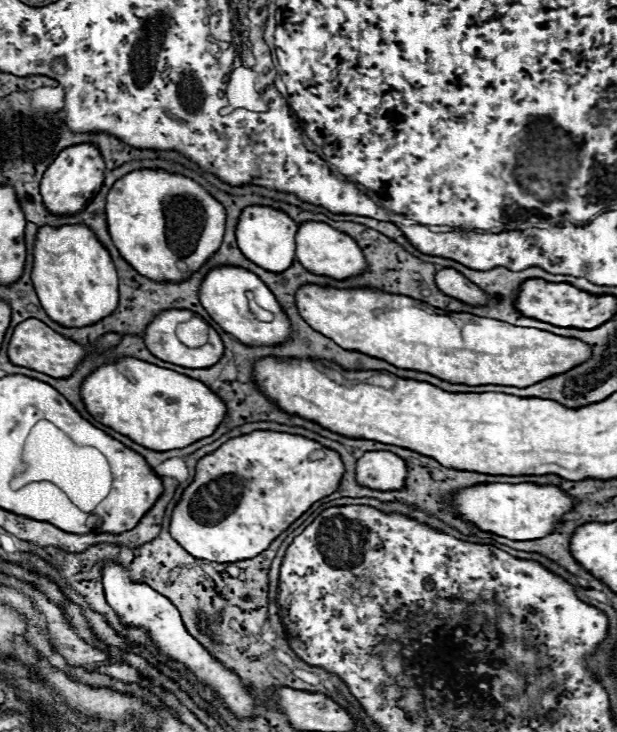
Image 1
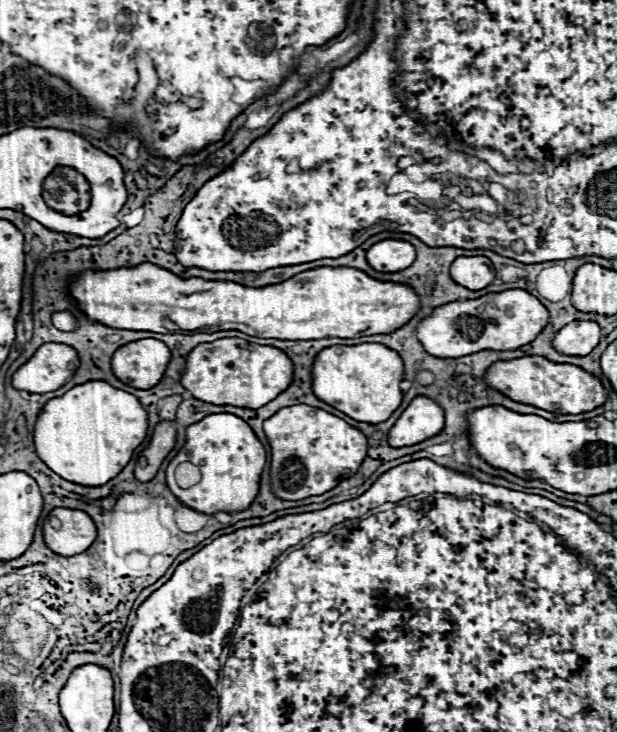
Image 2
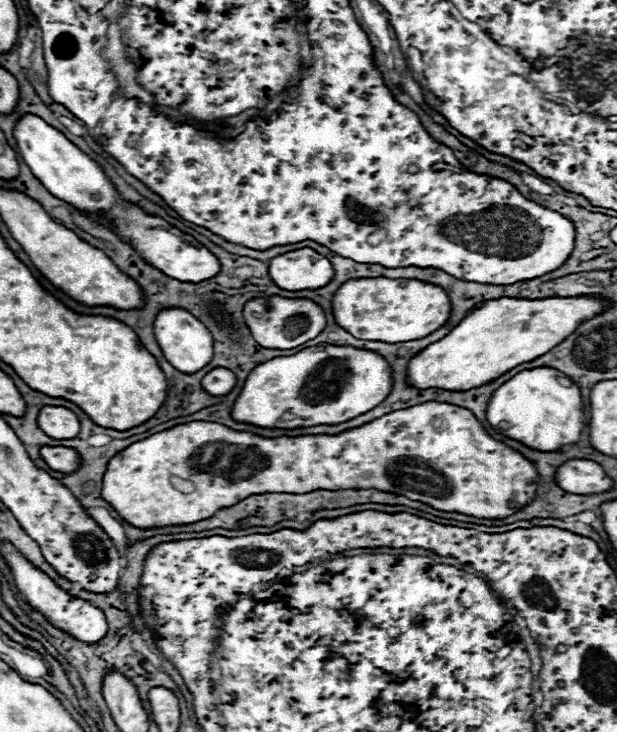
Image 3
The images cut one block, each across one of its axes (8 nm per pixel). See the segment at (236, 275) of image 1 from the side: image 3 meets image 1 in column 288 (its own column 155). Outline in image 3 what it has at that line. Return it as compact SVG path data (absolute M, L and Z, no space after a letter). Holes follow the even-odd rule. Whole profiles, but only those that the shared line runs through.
M168 308L166 312L160 312L154 322L154 336L158 340L158 346L162 348L166 360L184 374L194 374L206 364L210 364L214 356L214 338L208 332L208 328L190 312L182 308Z

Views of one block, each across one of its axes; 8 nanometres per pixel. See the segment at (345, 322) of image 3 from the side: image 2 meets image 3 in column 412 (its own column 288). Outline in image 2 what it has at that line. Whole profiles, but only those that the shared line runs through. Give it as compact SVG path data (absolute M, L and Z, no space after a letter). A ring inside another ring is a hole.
M138 264L136 268L120 270L98 270L84 272L70 284L70 296L78 302L80 310L96 322L110 328L136 330L136 332L162 332L168 330L160 324L162 318L170 318L182 332L218 332L218 330L240 330L250 336L278 338L278 340L318 340L318 338L362 338L374 334L390 334L404 324L408 324L420 310L420 296L408 288L408 284L382 282L358 268L314 268L292 276L280 284L270 284L262 288L248 288L236 282L212 282L200 278L180 278L166 268L156 264Z

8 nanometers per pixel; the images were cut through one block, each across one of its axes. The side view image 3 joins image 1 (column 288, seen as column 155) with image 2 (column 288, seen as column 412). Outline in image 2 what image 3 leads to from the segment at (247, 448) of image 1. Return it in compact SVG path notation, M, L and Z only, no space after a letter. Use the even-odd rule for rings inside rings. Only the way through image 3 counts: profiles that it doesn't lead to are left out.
M296 404L280 408L274 416L264 420L264 432L272 448L270 488L280 500L320 496L354 476L366 458L366 436L342 418L314 406Z

